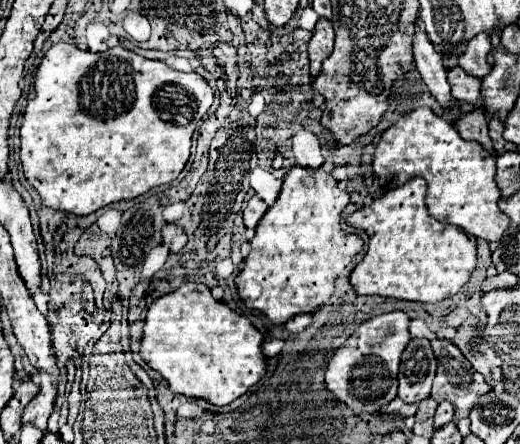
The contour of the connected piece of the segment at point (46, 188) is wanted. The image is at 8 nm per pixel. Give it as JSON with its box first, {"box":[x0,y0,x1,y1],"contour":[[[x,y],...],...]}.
{"box":[21,43,213,215],"contour":[[[57,43],[41,59],[33,85],[35,85],[35,99],[27,103],[25,115],[23,115],[23,125],[21,125],[21,165],[23,165],[23,173],[25,173],[27,181],[37,189],[41,203],[45,207],[61,209],[61,211],[67,211],[67,213],[73,213],[73,215],[95,213],[97,209],[103,209],[111,203],[135,199],[135,197],[147,193],[153,187],[167,185],[173,179],[177,179],[179,173],[183,171],[189,155],[191,155],[191,151],[189,151],[191,149],[191,135],[197,129],[197,123],[205,117],[205,113],[209,111],[209,107],[213,103],[213,89],[209,87],[209,83],[201,75],[197,75],[193,71],[191,73],[175,71],[169,65],[165,65],[163,61],[143,59],[143,57],[135,55],[133,51],[127,51],[123,47],[113,47],[113,49],[107,49],[105,53],[91,53],[91,51],[81,51],[75,45]]]}

